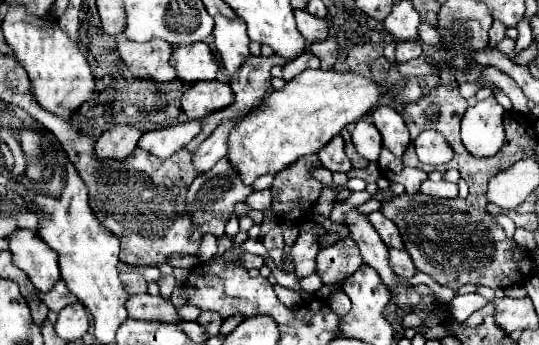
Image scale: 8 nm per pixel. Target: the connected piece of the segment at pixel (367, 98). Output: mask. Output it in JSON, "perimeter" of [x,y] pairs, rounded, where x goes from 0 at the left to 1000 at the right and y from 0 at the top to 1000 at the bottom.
{"perimeter":[[[571,200],[557,217],[549,217],[542,235],[534,235],[519,264],[505,264],[482,304],[475,304],[449,351],[445,362],[434,362],[423,397],[423,467],[442,496],[445,519],[453,519],[453,536],[468,536],[475,513],[505,501],[512,507],[527,484],[542,478],[557,455],[590,443],[620,391],[635,380],[635,368],[660,357],[672,345],[686,310],[701,293],[701,275],[712,258],[701,252],[694,235],[664,217],[664,212],[623,212],[620,200]]]}

